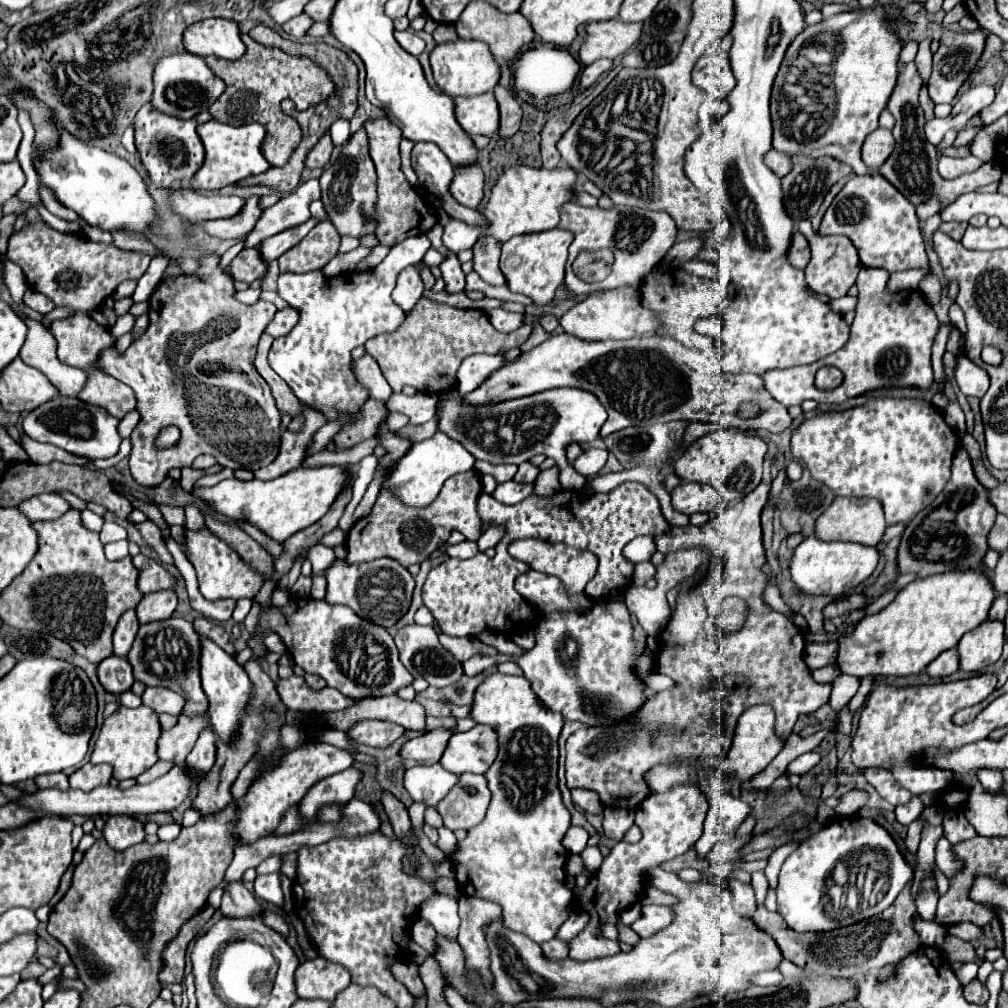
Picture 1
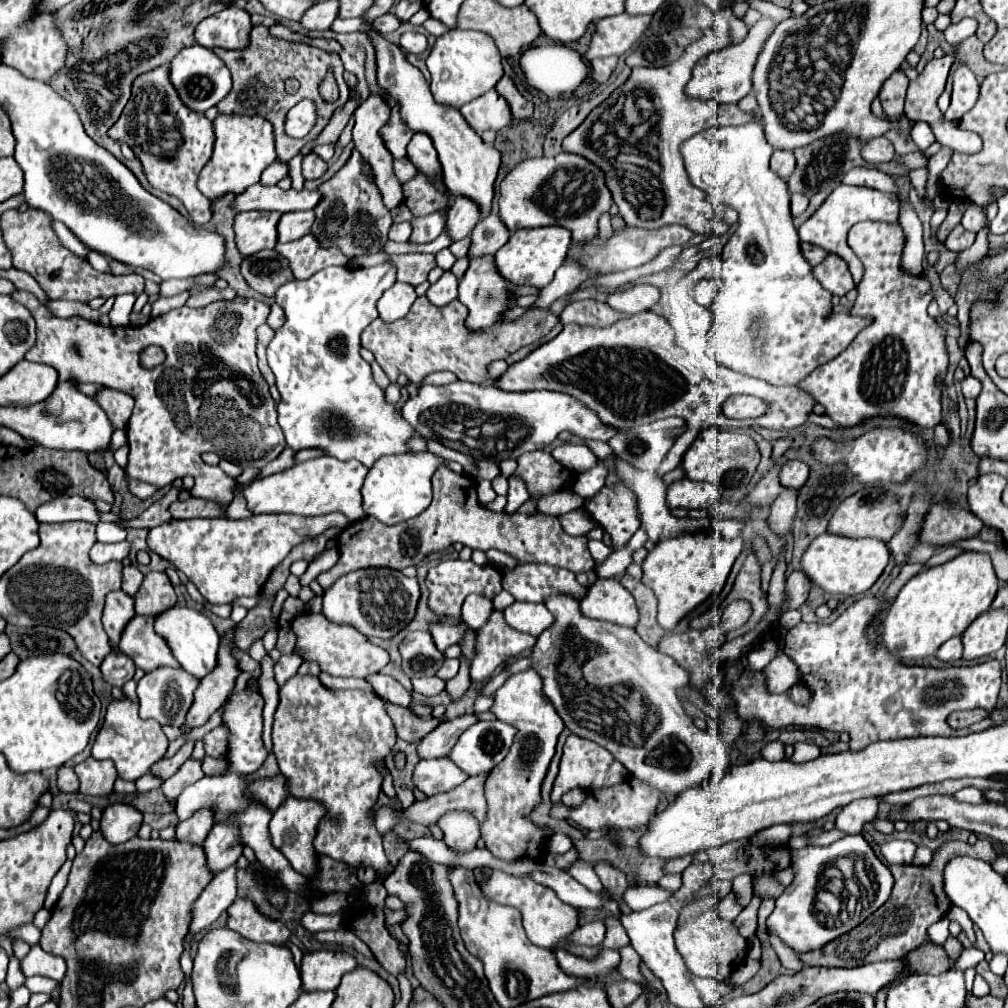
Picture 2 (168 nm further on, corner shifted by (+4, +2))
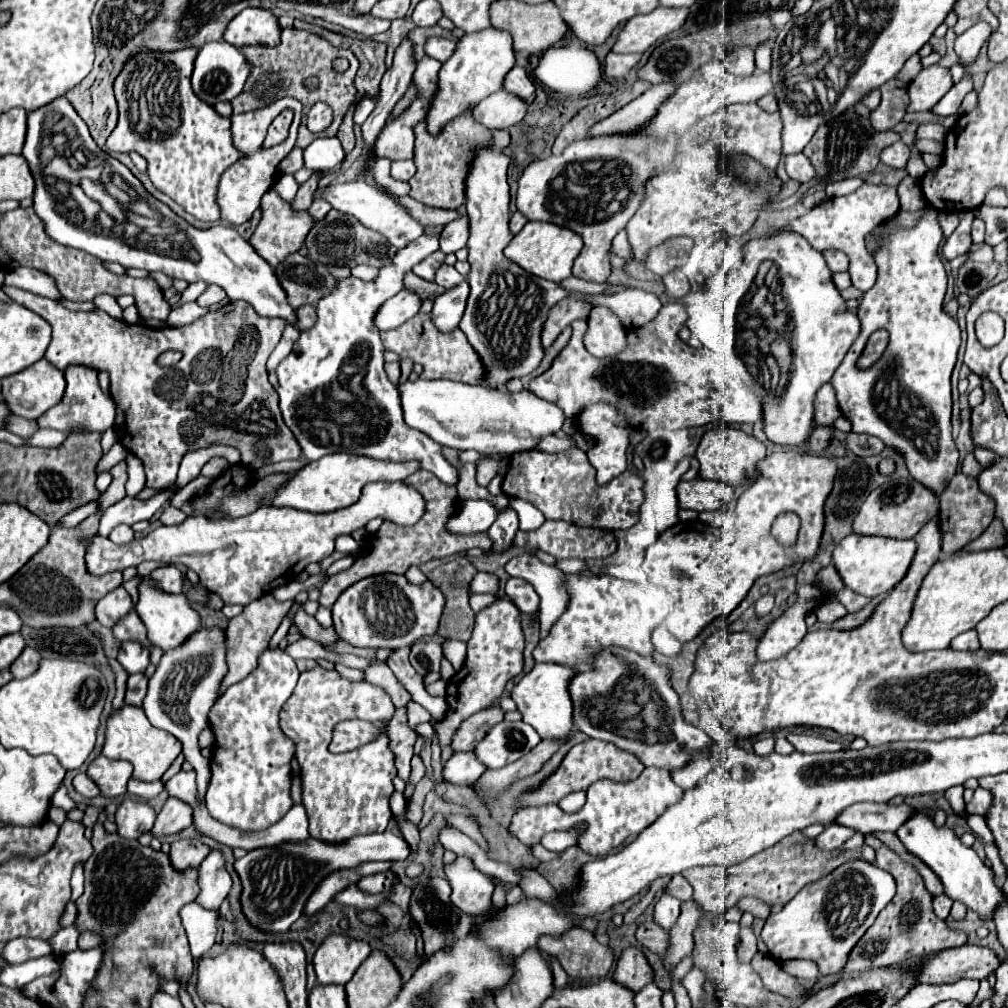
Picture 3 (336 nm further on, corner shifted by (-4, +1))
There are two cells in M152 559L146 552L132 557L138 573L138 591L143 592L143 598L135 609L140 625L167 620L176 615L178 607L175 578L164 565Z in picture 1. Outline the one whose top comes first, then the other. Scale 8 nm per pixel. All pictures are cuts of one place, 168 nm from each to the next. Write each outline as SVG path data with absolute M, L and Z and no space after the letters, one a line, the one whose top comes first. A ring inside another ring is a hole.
M146 552L132 557L132 563L138 573L138 591L148 594L158 590L174 590L175 578L167 572L164 565L152 559Z
M167 589L143 594L135 609L139 624L167 620L172 615L176 615L178 596L174 591Z

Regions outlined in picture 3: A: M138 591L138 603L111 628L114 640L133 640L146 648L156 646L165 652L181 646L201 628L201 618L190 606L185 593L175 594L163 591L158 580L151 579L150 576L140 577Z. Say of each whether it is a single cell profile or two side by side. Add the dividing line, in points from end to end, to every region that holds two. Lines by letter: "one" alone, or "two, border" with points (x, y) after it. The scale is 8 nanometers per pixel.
A: two, border (134, 607), (135, 612), (145, 627), (147, 639), (152, 646)

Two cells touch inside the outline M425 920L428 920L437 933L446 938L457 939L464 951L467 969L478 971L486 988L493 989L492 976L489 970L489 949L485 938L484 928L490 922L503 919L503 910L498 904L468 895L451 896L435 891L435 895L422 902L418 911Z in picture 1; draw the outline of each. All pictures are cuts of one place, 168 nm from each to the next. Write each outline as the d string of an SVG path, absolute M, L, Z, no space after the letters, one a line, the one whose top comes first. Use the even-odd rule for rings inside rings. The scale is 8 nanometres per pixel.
M435 891L435 895L422 902L418 915L428 920L437 933L457 939L460 917L457 911L459 895L451 896Z
M459 895L460 917L457 941L464 951L467 969L478 971L486 988L493 989L489 970L489 949L484 928L490 922L503 919L503 910L498 904L468 895Z

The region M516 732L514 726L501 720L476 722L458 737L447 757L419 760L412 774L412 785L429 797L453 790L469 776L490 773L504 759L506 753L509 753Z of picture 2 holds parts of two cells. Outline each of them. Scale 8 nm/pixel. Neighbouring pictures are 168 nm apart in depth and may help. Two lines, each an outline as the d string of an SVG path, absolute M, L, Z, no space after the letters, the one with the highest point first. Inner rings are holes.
M476 722L458 737L447 755L468 776L490 773L513 745L516 728L501 722Z
M448 757L421 759L415 764L412 785L429 797L453 790L468 777Z

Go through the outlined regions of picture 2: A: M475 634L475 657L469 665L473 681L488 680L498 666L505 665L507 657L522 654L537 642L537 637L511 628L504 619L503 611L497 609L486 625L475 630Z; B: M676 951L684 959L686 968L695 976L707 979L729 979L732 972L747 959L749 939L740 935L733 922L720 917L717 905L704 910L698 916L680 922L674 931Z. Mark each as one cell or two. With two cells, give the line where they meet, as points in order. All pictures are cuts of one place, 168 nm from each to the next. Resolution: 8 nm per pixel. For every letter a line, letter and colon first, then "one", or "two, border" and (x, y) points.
A: one
B: one

